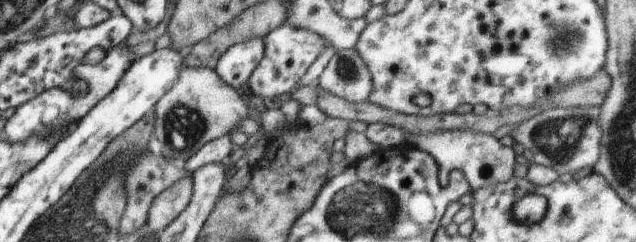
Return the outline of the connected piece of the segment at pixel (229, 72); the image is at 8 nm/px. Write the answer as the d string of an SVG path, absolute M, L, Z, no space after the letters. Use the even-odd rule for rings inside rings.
M263 38L251 39L251 41L244 41L243 43L235 44L217 61L215 65L215 73L233 86L233 89L239 89L248 83L249 77L253 70L263 57Z

